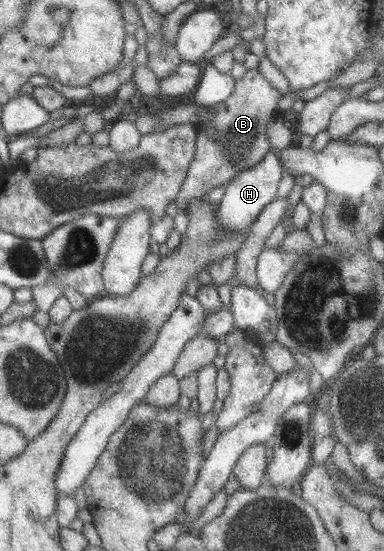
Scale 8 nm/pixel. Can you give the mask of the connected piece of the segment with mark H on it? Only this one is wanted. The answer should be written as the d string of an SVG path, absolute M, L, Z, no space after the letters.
M272 150L262 163L238 174L232 182L227 184L225 195L219 202L217 219L224 226L224 230L226 232L246 232L248 228L252 228L264 210L279 197L278 187L286 174L287 171L277 150Z

